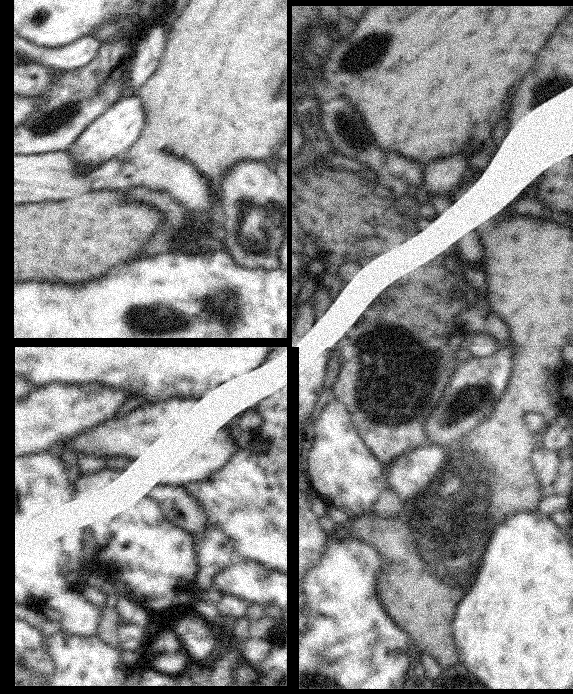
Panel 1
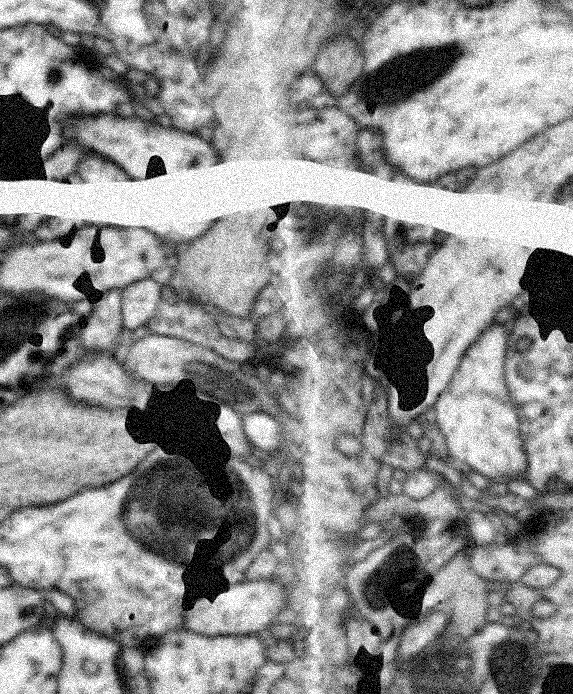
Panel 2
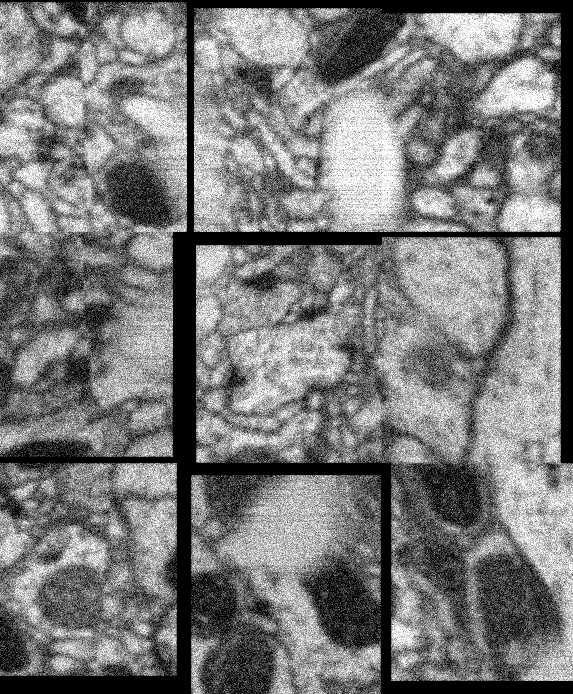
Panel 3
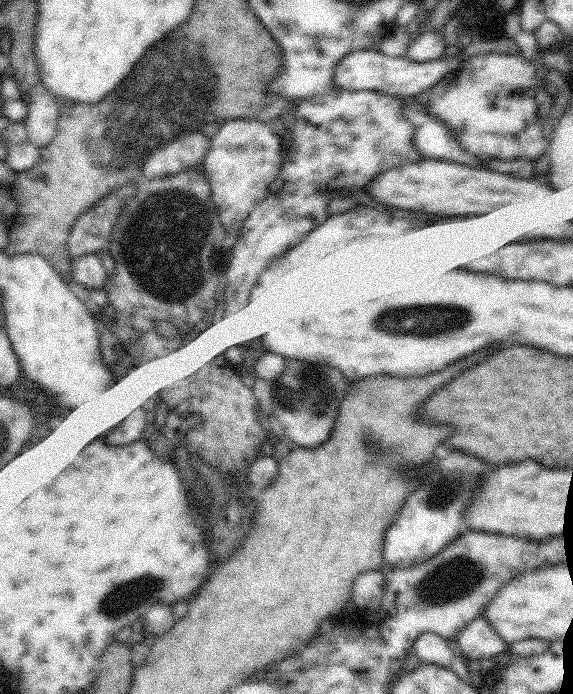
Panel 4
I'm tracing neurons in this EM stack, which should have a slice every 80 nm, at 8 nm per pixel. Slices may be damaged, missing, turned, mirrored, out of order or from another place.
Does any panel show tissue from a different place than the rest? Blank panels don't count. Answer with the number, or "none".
3

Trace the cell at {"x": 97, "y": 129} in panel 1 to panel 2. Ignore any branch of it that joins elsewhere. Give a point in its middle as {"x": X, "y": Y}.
{"x": 139, "y": 302}

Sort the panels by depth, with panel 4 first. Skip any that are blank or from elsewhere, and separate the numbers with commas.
4, 1, 2

